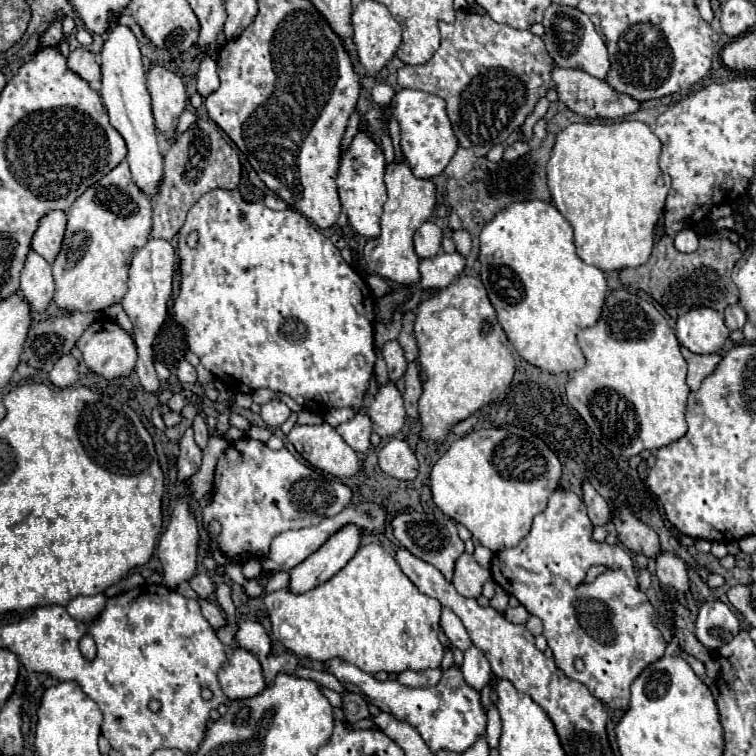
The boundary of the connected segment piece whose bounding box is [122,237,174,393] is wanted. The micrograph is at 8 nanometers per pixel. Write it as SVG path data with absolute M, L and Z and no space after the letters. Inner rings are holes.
M148 239L148 243L134 255L128 269L128 293L122 299L122 307L134 325L134 341L138 347L136 373L142 387L148 393L158 393L160 379L152 367L152 341L166 319L166 303L172 295L172 275L174 275L174 247L164 239Z

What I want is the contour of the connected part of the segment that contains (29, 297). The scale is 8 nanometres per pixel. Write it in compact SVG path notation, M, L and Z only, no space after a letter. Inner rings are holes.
M30 249L24 269L20 273L20 291L24 299L30 303L32 311L44 311L52 301L54 295L52 265L34 249Z

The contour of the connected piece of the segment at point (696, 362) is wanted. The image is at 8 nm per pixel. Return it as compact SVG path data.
M682 347L682 355L688 363L688 377L686 377L686 383L690 387L690 391L696 391L700 389L700 383L704 377L708 377L720 363L720 355L718 353L712 353L712 355L696 355L692 351L688 351L686 347Z

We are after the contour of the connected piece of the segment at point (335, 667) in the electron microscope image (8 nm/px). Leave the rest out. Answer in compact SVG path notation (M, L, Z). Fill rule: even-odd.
M328 659L324 663L324 669L332 673L348 691L362 695L366 701L378 705L382 711L416 727L432 751L448 749L464 753L486 731L486 713L480 703L480 693L464 683L458 667L446 669L442 681L436 687L422 687L422 689L400 685L396 679L378 681L374 675L364 673L356 665L342 659Z

